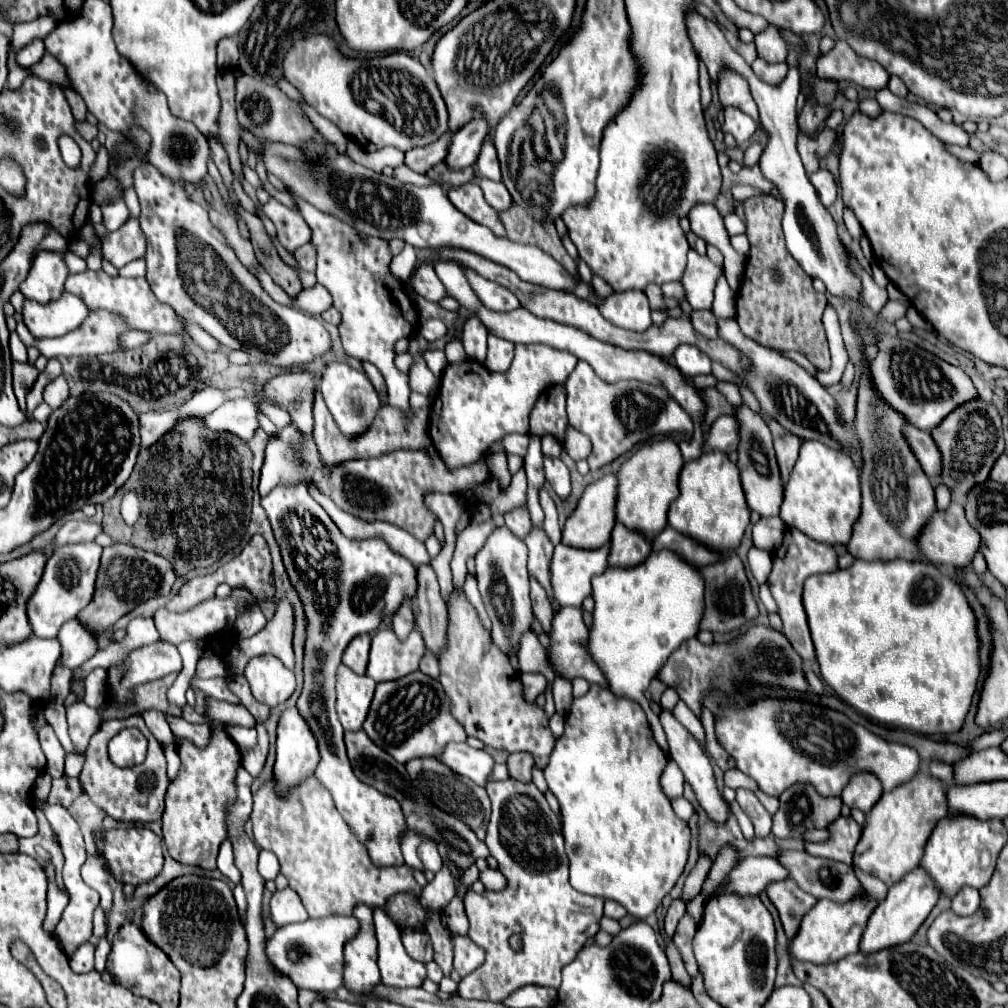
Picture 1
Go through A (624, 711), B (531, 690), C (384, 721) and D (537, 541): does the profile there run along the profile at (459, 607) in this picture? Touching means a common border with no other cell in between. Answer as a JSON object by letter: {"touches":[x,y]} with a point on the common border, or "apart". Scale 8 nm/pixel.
{"A":{"touches":[550,754]},"B":{"touches":[521,691]},"C":{"touches":[450,708]},"D":"apart"}

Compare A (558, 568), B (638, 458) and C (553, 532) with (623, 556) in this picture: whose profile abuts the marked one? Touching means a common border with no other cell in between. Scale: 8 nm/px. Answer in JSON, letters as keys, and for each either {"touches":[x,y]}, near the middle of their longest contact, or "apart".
{"A":{"touches":[608,554]},"B":{"touches":[634,529]},"C":"apart"}

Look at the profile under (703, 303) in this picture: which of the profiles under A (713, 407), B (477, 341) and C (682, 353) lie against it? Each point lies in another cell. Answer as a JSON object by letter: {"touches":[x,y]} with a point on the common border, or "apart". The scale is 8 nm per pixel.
{"A":"apart","B":"apart","C":"apart"}

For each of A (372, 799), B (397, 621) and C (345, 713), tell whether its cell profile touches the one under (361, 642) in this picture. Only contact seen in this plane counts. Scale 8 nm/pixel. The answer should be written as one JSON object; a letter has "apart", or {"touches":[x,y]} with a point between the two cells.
{"A":{"touches":[350,641]},"B":"apart","C":{"touches":[352,670]}}

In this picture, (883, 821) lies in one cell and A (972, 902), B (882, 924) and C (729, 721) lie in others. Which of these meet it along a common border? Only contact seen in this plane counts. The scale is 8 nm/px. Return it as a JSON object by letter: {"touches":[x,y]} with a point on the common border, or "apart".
{"A":"apart","B":{"touches":[904,876]},"C":{"touches":[904,782]}}

